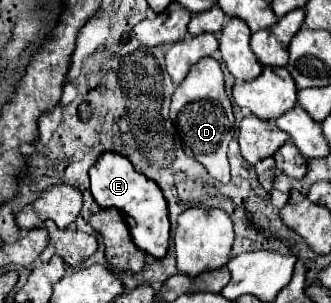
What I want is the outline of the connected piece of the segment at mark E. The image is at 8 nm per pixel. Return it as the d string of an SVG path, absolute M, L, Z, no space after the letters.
M115 152L101 154L95 166L89 170L89 178L91 194L101 208L117 208L135 220L135 226L129 228L135 246L153 258L163 258L169 248L169 214L161 188L153 180L139 174L125 156Z

